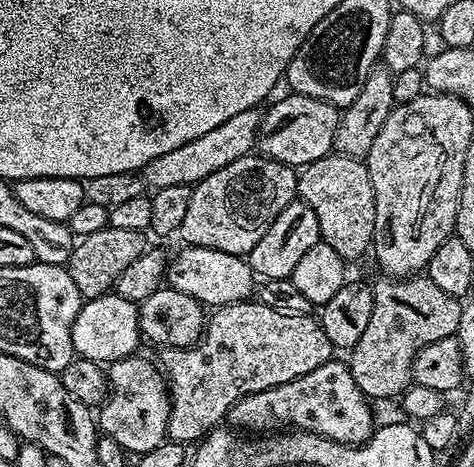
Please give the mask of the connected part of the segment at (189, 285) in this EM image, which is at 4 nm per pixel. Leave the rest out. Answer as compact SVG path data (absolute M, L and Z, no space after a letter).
M197 245L181 250L181 253L173 261L171 258L166 265L166 281L174 291L192 296L205 307L219 307L247 301L257 292L258 278L244 257Z

